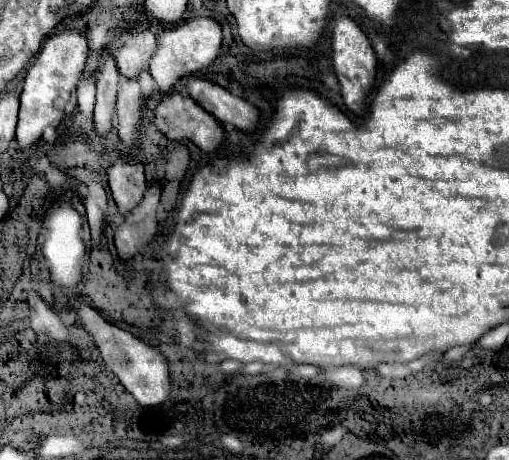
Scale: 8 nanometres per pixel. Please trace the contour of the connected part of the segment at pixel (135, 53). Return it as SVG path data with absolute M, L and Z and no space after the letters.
M147 27L129 29L123 37L125 37L123 45L117 49L115 59L121 75L127 79L133 79L143 69L149 67L149 57L153 55L151 51L155 51L157 47L157 39Z

